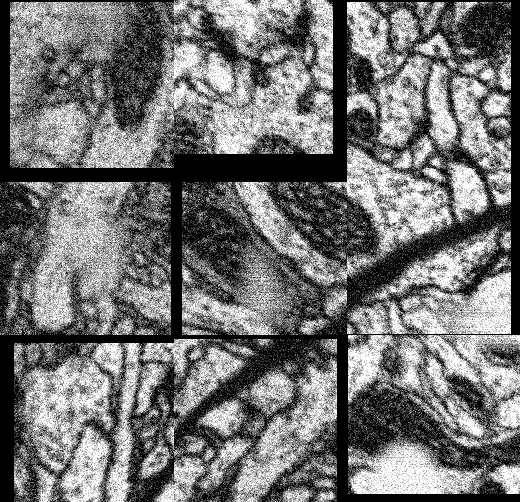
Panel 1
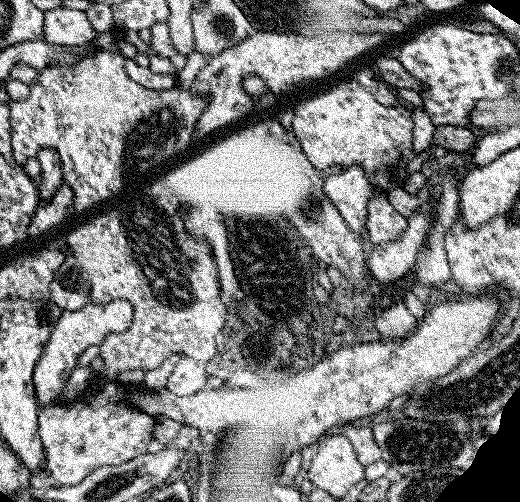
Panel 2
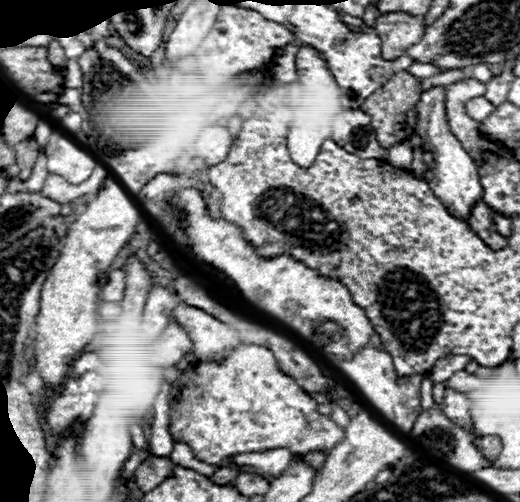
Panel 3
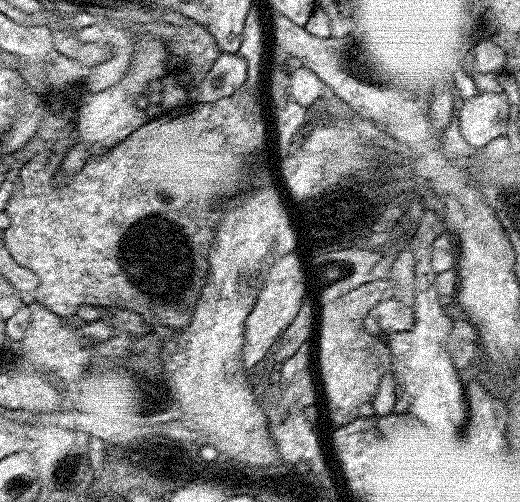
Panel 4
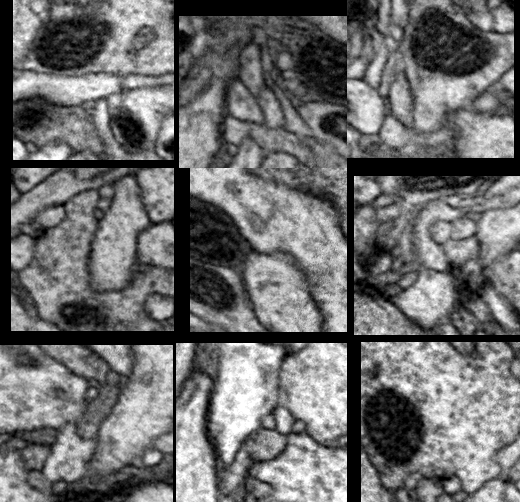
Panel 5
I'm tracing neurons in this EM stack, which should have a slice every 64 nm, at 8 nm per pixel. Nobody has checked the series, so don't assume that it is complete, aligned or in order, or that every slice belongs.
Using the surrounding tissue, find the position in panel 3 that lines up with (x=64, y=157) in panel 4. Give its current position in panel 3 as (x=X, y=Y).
(x=489, y=213)

